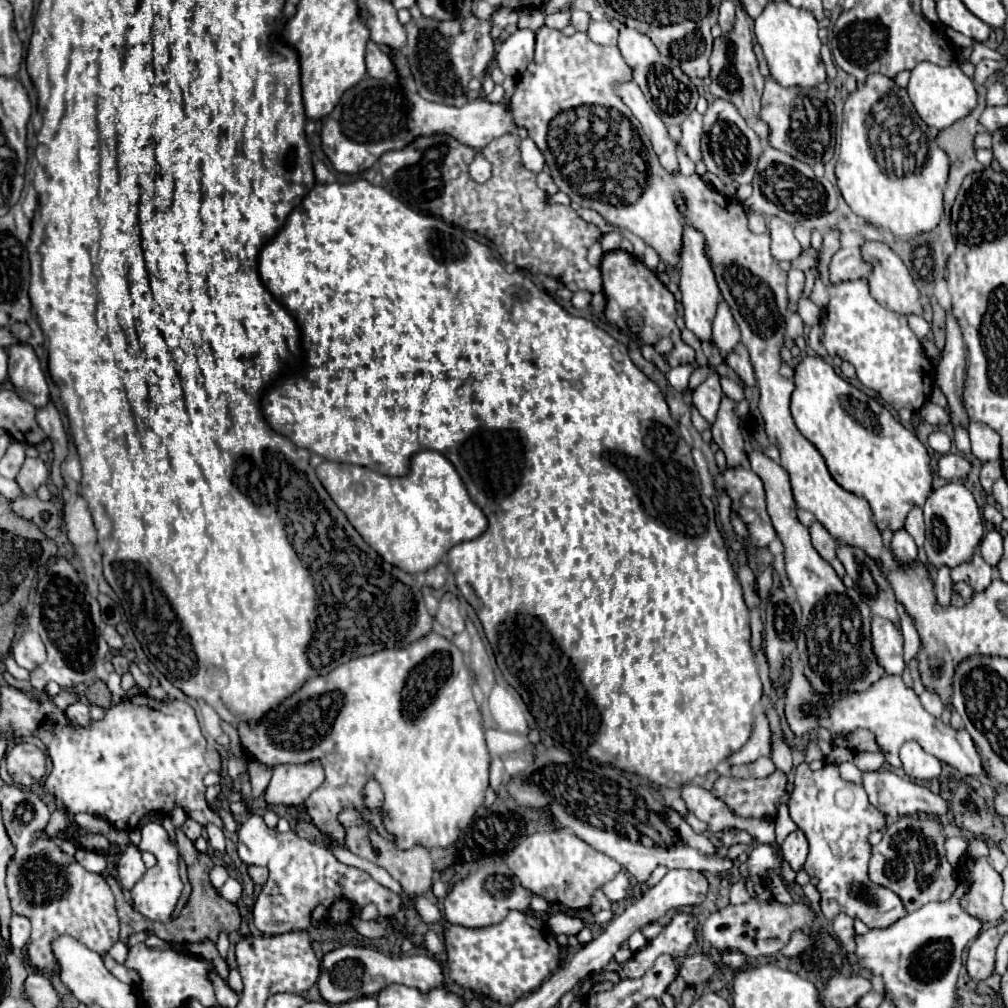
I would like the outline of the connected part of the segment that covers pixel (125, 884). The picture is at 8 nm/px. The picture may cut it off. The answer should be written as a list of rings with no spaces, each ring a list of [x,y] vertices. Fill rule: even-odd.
[[[132,842],[126,844],[126,850],[122,852],[118,860],[118,882],[124,890],[130,890],[146,872],[146,866],[142,862],[142,852]]]

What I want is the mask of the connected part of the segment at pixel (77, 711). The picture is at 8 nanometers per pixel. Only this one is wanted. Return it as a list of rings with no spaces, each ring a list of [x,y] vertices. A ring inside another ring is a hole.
[[[70,704],[68,708],[66,708],[66,716],[72,720],[72,722],[76,722],[76,724],[82,724],[82,726],[88,726],[88,722],[90,722],[90,714],[88,714],[88,706],[86,704]]]

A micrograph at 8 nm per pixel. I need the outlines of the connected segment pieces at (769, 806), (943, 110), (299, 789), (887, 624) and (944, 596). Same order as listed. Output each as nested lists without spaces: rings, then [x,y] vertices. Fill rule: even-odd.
[[[776,770],[766,778],[734,778],[722,776],[716,780],[712,792],[724,800],[730,810],[740,816],[774,818],[780,796],[786,790],[786,774]]]
[[[920,62],[912,72],[910,72],[910,82],[908,82],[908,94],[910,100],[920,114],[920,118],[938,130],[944,130],[952,126],[954,122],[966,118],[974,108],[976,108],[976,88],[972,78],[968,78],[958,64],[952,66],[938,66],[932,62]]]
[[[310,760],[306,764],[280,764],[274,768],[272,780],[266,788],[266,800],[270,804],[298,806],[322,782],[324,770],[318,760]]]
[[[874,616],[872,640],[874,640],[874,654],[878,656],[878,662],[886,670],[886,674],[902,674],[906,668],[902,630],[894,622]]]
[[[940,568],[938,570],[938,578],[934,584],[936,590],[936,600],[940,606],[948,606],[950,604],[950,594],[952,594],[952,580],[950,580],[950,568]]]

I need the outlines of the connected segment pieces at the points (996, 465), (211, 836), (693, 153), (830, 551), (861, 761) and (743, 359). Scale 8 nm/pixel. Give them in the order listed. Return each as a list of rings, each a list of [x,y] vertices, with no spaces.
[[[994,460],[994,462],[984,462],[982,466],[982,472],[980,472],[980,482],[982,482],[982,488],[986,492],[990,492],[994,480],[998,480],[1002,476],[1002,462],[1000,460]]]
[[[210,824],[206,830],[208,830],[208,844],[210,844],[216,852],[224,854],[224,852],[226,852],[226,850],[224,850],[224,832],[222,832],[218,826],[214,826],[214,824]]]
[[[694,110],[682,122],[682,146],[692,162],[700,160],[700,136],[702,136],[702,114]]]
[[[816,520],[816,522],[812,522],[812,526],[810,526],[810,536],[812,536],[812,544],[814,544],[814,548],[818,550],[818,554],[820,554],[824,560],[832,562],[832,558],[836,556],[836,540],[832,538],[832,534]]]
[[[864,752],[864,754],[856,754],[852,760],[862,772],[866,770],[880,770],[886,764],[886,758],[882,754],[872,754],[872,752]]]
[[[738,344],[734,348],[734,352],[726,358],[726,364],[740,376],[740,380],[746,386],[754,386],[756,384],[754,370],[752,370],[752,364],[750,364],[750,358],[748,358],[748,350],[742,344]]]

